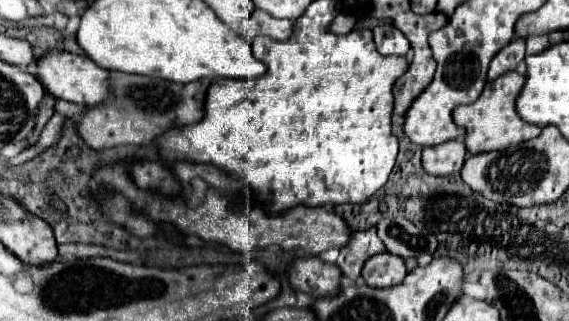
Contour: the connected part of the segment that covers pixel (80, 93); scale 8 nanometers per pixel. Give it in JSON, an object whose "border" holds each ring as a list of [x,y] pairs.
{"border":[[[66,51],[48,53],[48,57],[36,63],[36,77],[46,85],[46,91],[50,91],[56,99],[64,99],[64,101],[78,103],[84,107],[102,105],[110,95],[110,85],[108,85],[110,73],[106,69],[100,69],[86,55],[74,55]]]}

